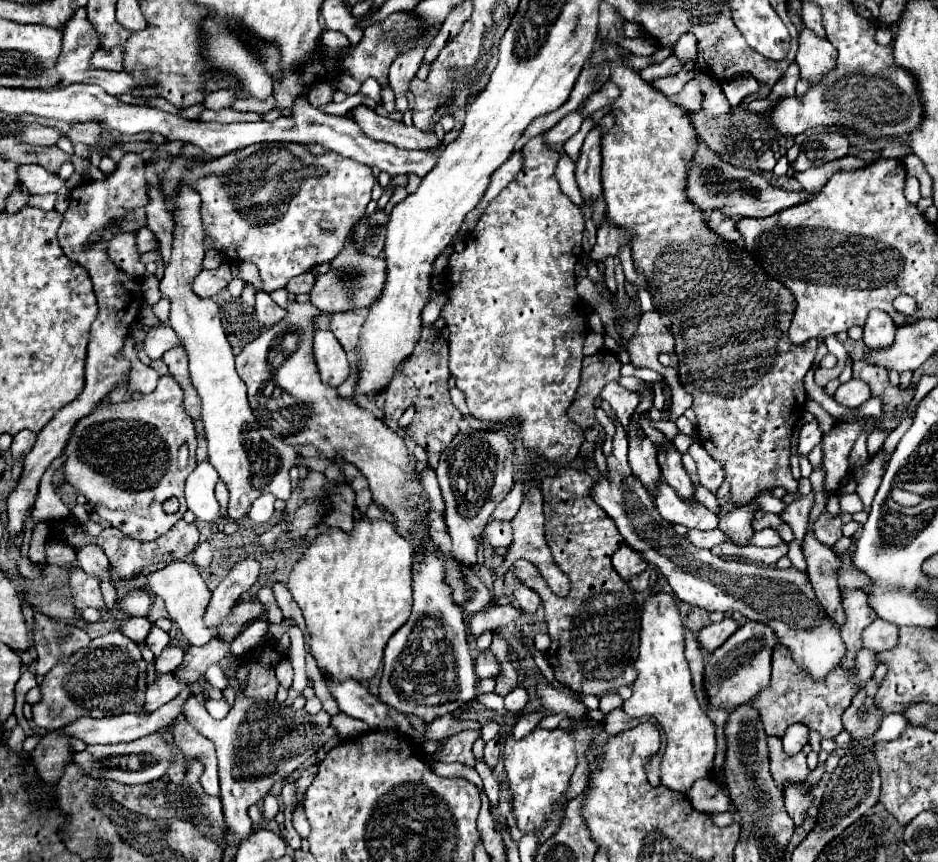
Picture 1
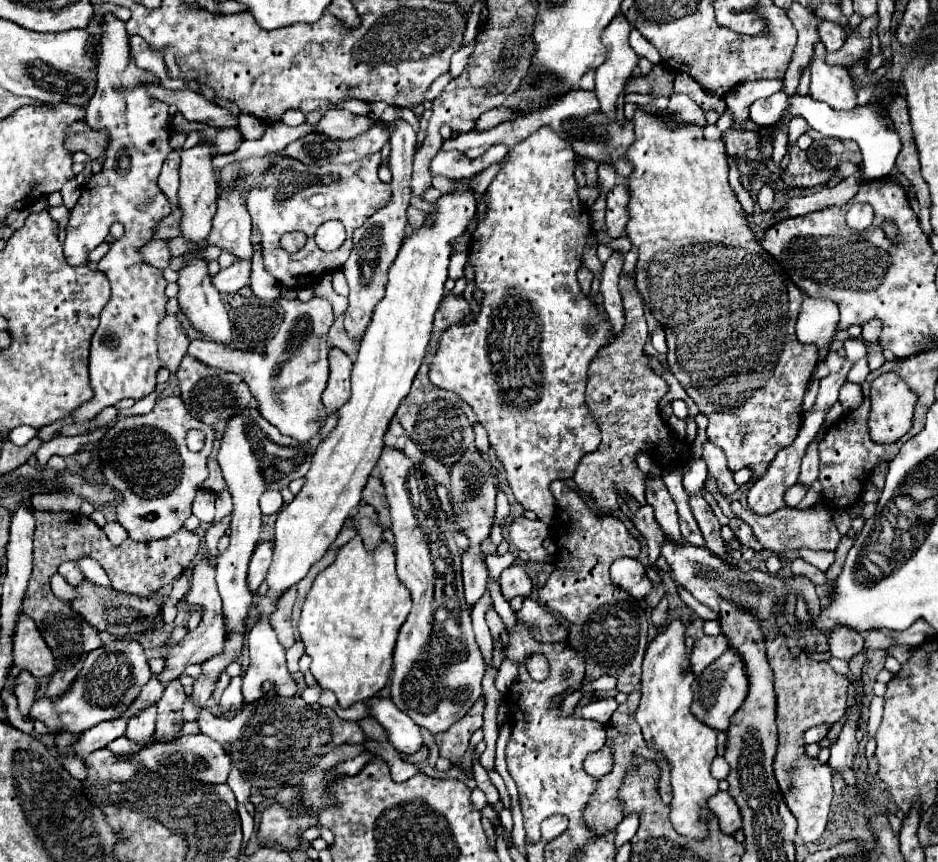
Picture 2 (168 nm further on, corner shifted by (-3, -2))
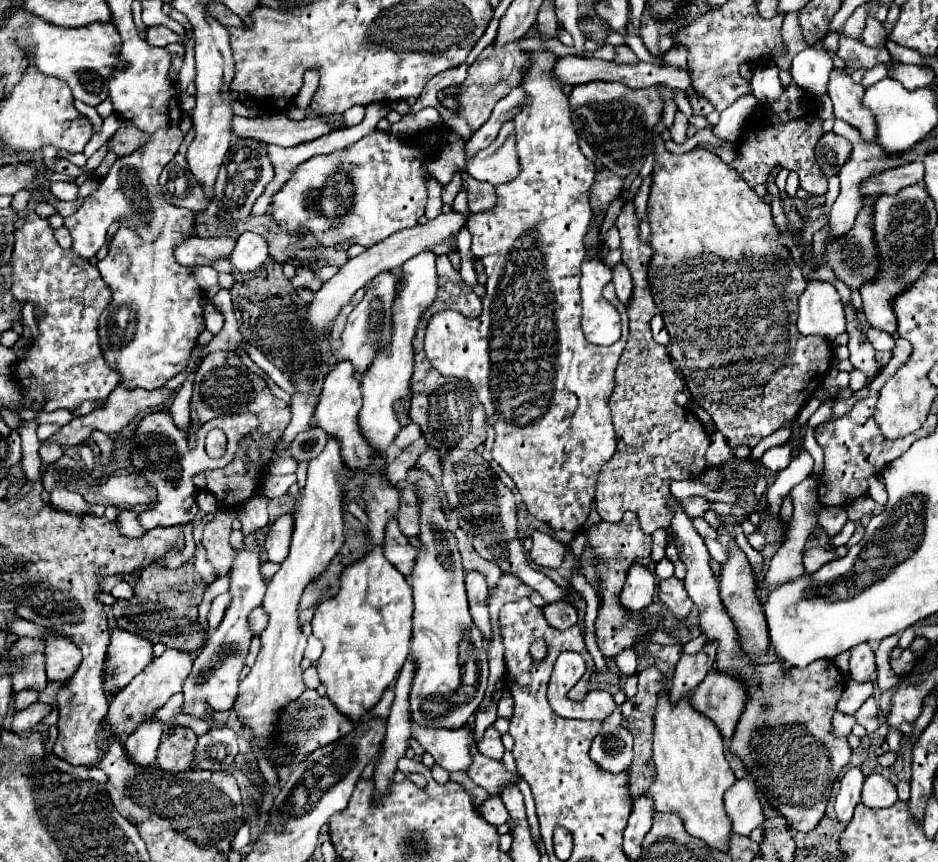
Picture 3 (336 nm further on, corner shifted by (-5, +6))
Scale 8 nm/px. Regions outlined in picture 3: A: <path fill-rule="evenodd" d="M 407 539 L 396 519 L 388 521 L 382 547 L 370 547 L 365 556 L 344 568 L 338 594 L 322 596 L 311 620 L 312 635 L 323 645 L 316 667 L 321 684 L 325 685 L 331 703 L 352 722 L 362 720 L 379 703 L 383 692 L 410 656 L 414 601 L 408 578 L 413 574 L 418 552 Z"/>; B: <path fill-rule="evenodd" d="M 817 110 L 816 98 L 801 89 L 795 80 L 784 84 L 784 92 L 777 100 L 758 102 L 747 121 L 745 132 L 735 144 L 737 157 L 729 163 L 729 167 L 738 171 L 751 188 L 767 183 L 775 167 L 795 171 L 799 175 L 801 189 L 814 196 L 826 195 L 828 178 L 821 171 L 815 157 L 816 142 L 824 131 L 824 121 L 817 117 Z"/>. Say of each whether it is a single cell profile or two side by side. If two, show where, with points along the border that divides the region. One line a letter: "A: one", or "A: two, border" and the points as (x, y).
A: two, border (382, 547), (383, 555), (407, 578)
B: one

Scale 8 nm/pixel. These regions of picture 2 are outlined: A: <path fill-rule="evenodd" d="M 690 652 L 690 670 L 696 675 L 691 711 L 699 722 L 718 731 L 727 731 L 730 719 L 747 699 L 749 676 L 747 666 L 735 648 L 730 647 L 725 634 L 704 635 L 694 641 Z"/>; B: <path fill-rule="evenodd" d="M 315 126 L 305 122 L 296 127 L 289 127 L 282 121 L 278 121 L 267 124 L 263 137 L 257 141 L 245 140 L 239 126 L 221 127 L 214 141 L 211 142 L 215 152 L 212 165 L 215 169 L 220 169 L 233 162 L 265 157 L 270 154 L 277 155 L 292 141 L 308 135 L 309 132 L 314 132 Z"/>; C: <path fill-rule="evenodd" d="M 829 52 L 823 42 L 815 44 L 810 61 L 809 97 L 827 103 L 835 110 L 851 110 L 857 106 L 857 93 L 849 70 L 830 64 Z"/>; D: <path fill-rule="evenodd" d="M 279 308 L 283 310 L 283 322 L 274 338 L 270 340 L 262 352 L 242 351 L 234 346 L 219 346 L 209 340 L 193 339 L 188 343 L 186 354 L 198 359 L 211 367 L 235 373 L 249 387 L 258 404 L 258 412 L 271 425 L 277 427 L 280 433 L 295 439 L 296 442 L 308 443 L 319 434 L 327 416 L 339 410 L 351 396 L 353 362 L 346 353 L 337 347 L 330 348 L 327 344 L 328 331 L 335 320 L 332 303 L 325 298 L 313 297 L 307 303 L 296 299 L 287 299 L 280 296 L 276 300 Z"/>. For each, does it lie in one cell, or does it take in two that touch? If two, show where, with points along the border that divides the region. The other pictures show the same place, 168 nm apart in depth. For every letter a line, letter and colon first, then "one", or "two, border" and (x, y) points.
A: two, border (729, 647), (712, 661), (696, 676)
B: two, border (244, 139), (232, 152), (226, 154), (215, 153)
C: one
D: two, border (329, 347), (327, 351), (329, 371), (326, 386), (321, 396), (322, 403), (329, 413)

